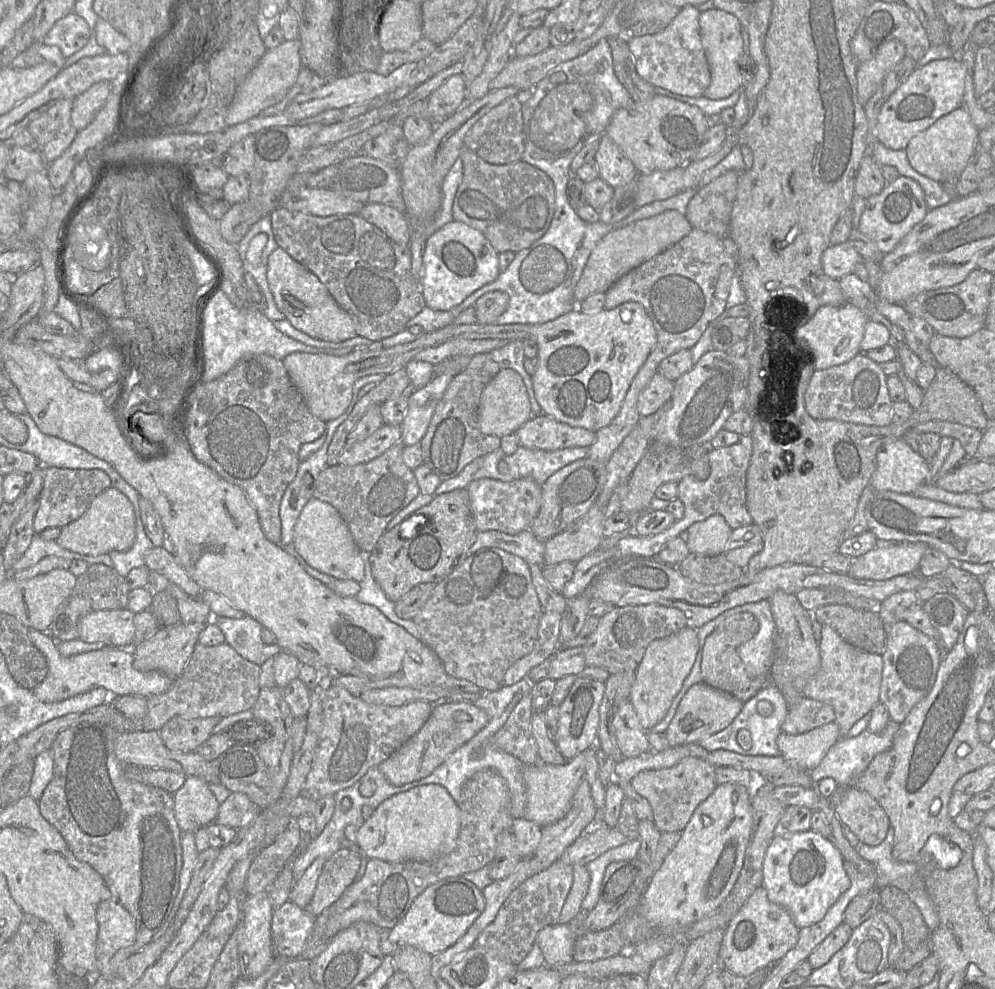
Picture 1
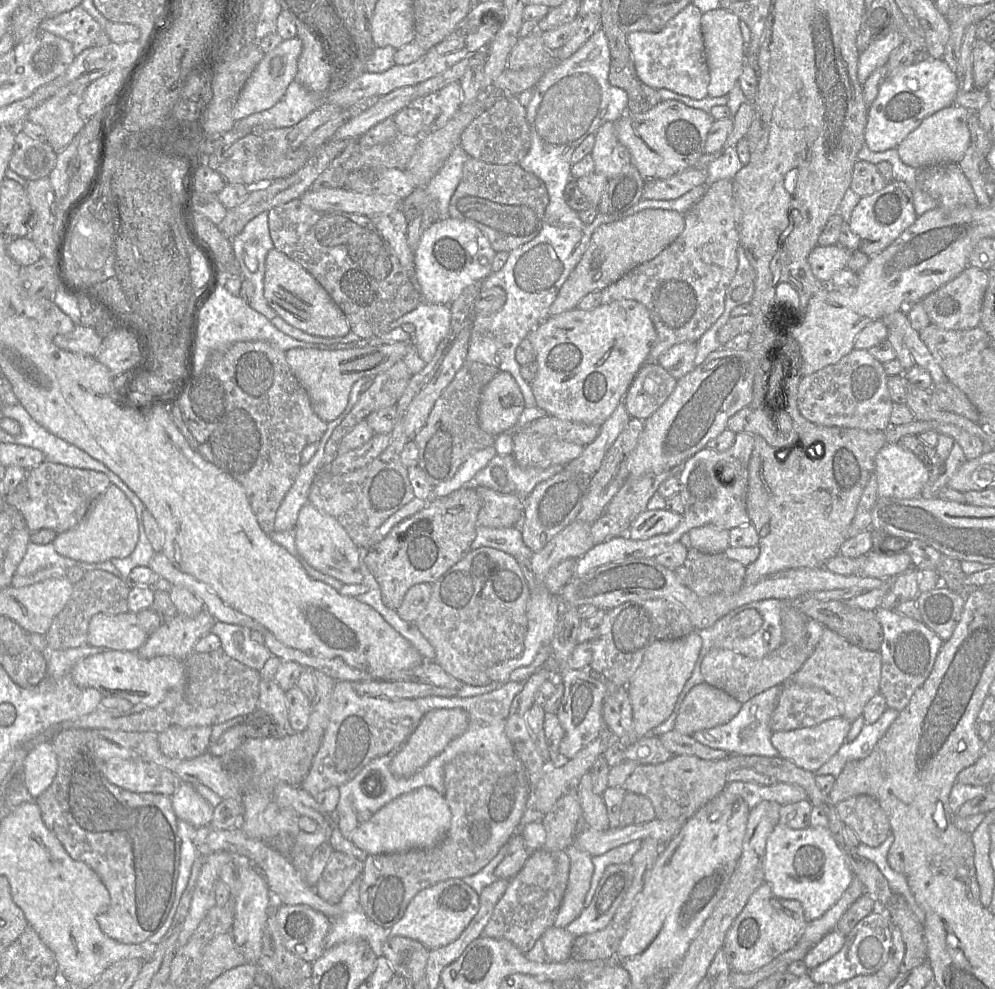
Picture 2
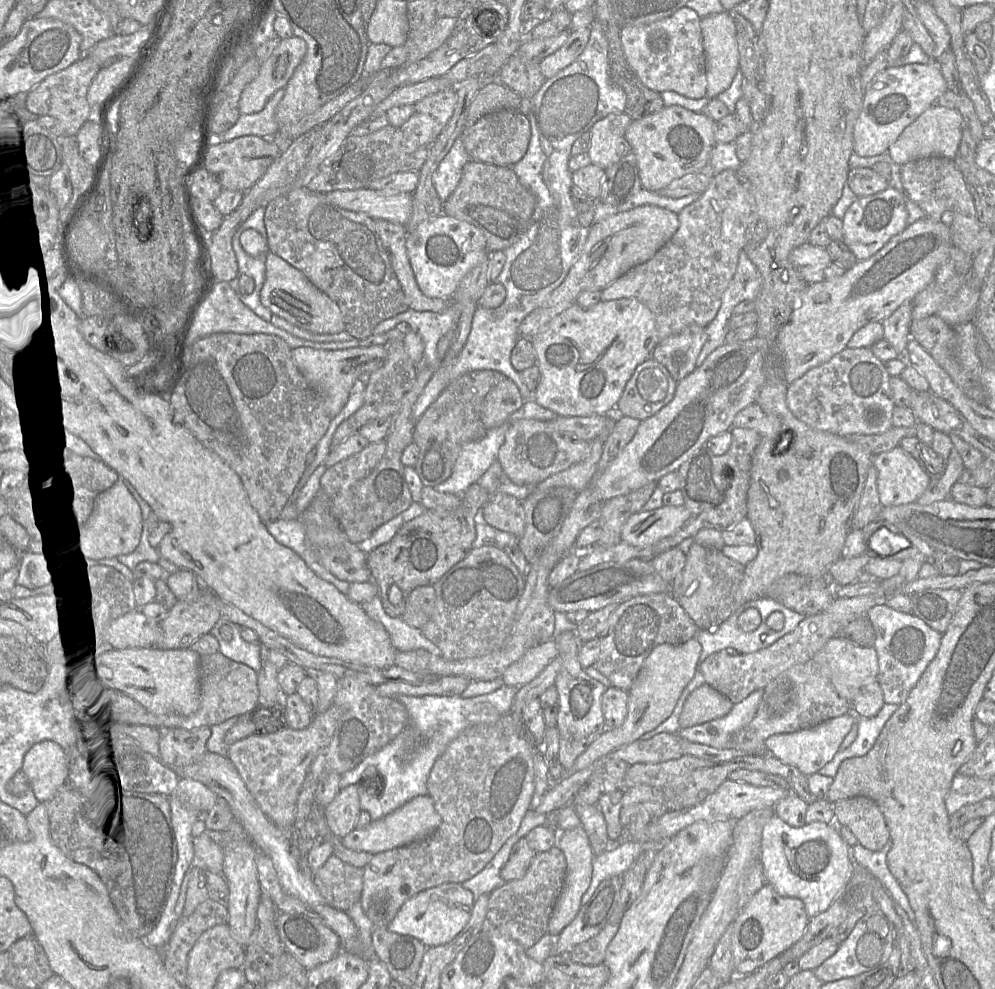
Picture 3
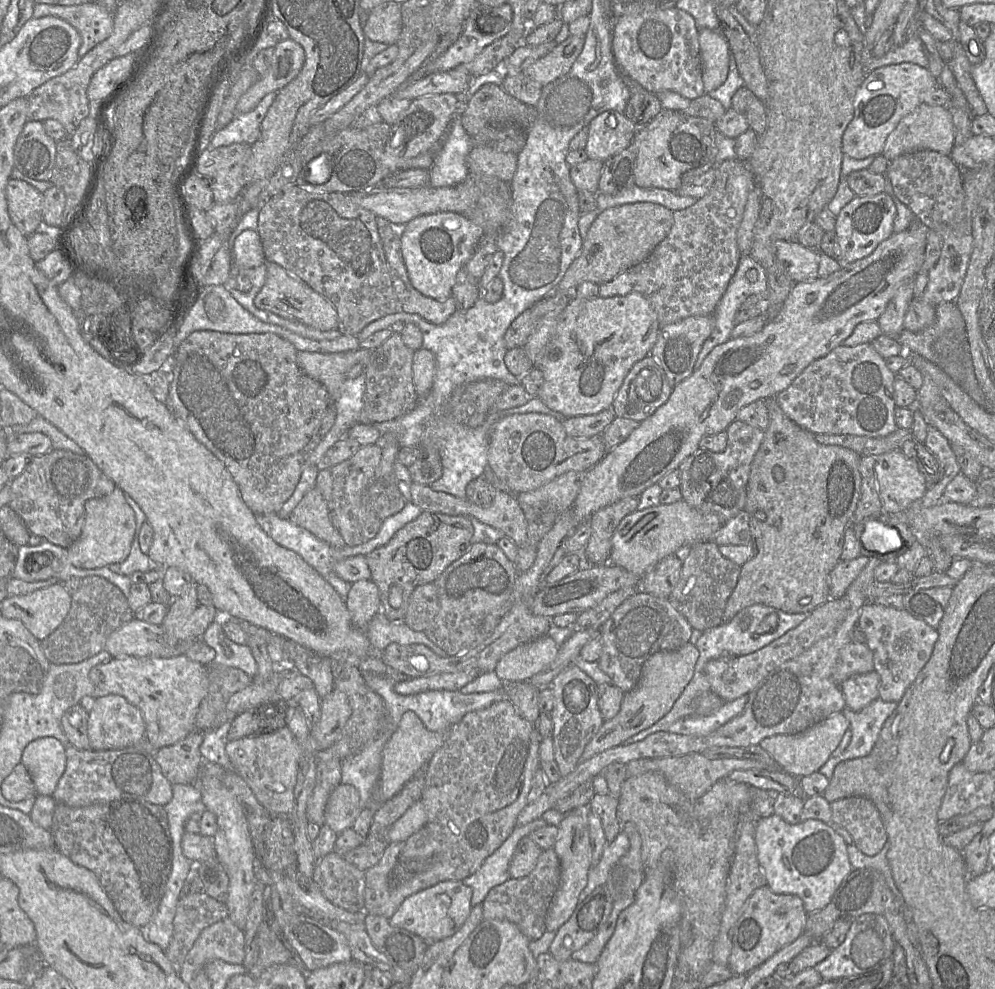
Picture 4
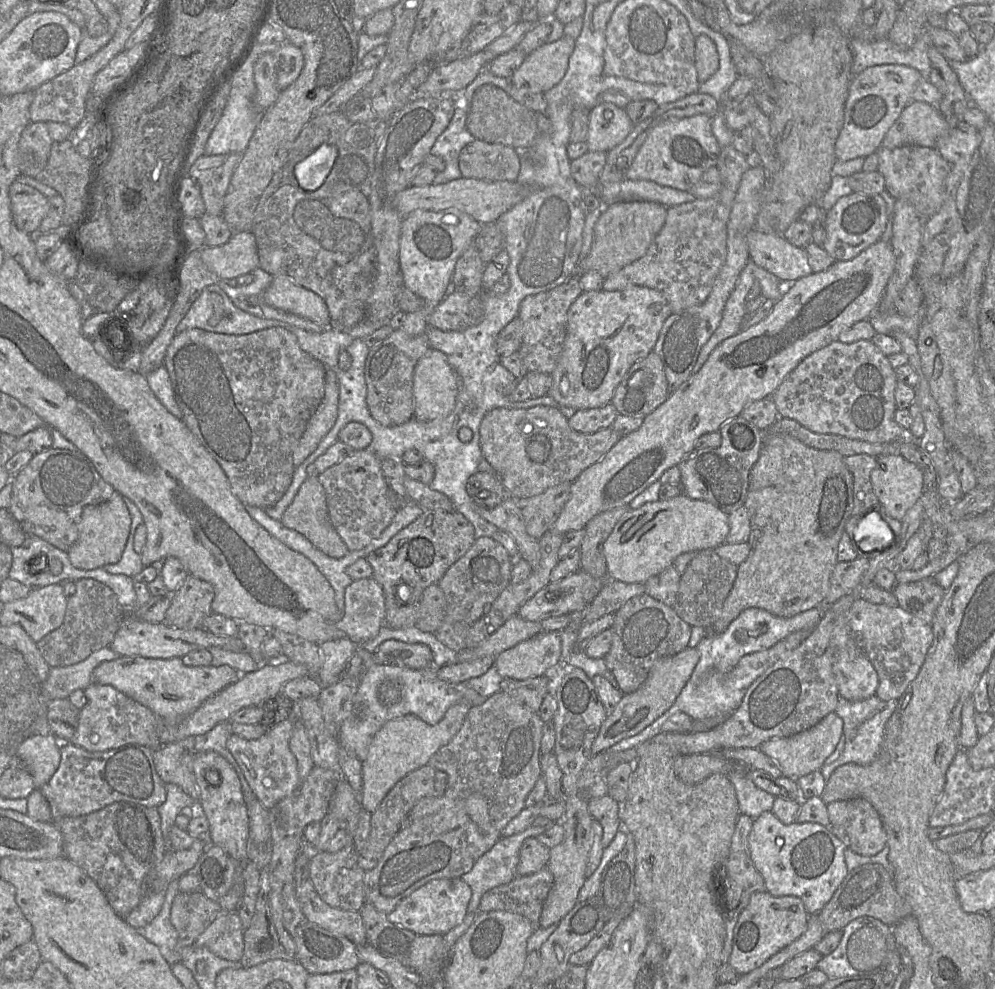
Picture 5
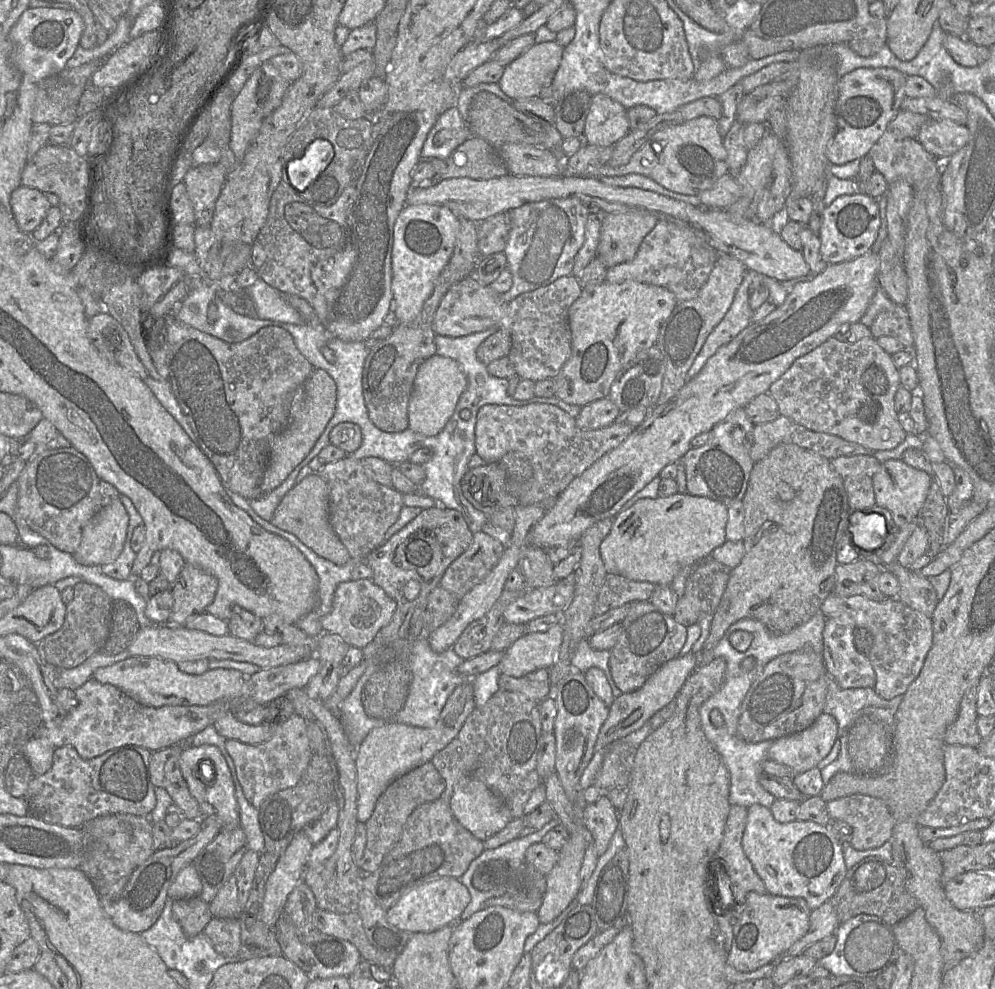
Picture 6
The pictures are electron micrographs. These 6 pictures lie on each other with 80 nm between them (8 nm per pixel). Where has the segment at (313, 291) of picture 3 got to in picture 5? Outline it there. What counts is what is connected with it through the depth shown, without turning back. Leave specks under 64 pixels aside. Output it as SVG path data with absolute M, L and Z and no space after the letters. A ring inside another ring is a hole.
M284 275L273 276L269 287L260 296L250 296L250 306L263 304L304 317L320 326L328 326L330 315L325 301L316 293L306 289Z

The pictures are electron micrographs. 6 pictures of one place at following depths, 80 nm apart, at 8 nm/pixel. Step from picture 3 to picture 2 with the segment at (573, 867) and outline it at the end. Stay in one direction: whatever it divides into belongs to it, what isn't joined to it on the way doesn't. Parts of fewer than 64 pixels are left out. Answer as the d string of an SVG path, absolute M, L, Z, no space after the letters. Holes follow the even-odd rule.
M574 844L566 848L570 859L570 872L554 927L566 928L584 909L584 900L591 885L594 872L592 856L578 849Z

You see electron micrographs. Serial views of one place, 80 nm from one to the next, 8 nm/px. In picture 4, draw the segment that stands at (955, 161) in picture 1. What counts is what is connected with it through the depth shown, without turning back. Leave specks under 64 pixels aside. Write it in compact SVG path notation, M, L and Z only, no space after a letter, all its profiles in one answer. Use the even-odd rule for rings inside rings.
M921 103L888 135L881 155L889 161L902 154L919 150L933 150L949 156L954 147L954 141L955 131L949 107Z

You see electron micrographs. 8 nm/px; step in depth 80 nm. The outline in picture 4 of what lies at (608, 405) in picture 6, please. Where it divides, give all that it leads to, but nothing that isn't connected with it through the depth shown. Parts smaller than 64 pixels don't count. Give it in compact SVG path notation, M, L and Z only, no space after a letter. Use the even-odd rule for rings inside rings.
M611 408L597 414L572 416L562 420L566 433L574 438L589 438L603 434L616 415Z

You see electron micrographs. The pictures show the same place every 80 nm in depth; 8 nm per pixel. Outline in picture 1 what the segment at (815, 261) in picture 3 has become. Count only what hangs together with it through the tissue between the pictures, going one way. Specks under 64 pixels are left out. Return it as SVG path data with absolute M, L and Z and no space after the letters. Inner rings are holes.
M851 241L830 245L821 256L821 264L826 275L839 280L841 277L854 273L854 268L861 255Z

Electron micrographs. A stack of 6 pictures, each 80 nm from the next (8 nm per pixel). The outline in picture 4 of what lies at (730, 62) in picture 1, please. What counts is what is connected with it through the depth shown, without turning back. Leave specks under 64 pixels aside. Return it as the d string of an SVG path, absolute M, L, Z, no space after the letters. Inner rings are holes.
M699 30L702 80L705 93L720 87L727 79L731 51L725 36L719 30Z

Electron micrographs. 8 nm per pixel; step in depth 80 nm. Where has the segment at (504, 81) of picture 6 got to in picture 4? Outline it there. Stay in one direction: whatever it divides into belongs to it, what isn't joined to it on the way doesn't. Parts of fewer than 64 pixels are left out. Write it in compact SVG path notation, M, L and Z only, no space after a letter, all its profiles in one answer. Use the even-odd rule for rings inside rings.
M568 36L545 56L525 67L522 72L545 86L566 74L583 49L585 36Z

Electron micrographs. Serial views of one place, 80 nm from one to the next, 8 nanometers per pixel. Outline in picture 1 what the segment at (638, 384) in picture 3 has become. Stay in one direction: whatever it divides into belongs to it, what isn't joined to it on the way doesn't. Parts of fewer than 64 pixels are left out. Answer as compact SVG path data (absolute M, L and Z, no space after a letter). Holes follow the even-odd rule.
M659 371L653 375L637 400L637 411L641 417L655 413L669 401L674 389L674 382Z

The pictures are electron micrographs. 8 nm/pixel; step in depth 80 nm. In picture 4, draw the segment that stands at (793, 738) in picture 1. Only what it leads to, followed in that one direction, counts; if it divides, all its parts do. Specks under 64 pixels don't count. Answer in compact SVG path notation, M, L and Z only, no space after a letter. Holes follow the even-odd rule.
M842 712L832 714L803 732L778 734L763 739L759 744L786 773L801 778L818 771L832 756L843 735L849 729L849 721Z

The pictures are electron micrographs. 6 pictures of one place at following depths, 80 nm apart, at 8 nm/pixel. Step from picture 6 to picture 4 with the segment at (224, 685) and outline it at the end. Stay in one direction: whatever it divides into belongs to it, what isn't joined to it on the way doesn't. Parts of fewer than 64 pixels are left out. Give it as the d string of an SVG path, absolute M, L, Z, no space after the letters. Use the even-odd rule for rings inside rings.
M187 656L115 657L93 667L89 679L98 695L115 694L137 707L146 726L145 739L156 750L177 743L195 731L195 720L208 687L208 666Z

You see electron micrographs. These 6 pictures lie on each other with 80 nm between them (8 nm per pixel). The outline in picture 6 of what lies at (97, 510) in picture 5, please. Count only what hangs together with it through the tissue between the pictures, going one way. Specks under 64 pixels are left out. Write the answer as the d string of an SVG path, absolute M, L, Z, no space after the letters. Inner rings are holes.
M120 498L104 506L83 528L74 560L84 566L114 562L124 548L128 524L129 515Z

